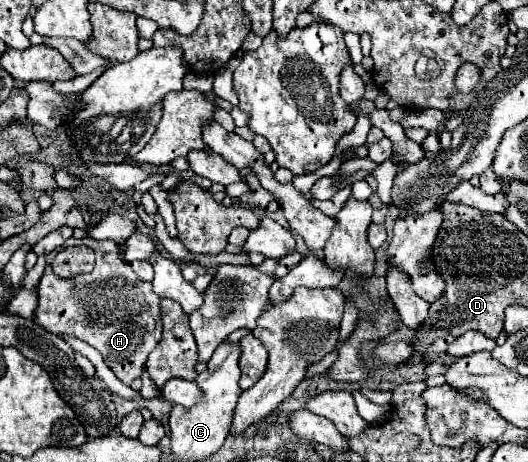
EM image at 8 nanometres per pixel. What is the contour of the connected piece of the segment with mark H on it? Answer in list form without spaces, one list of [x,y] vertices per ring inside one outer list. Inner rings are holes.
[[[89,237],[91,249],[97,255],[95,267],[89,273],[81,273],[63,279],[45,267],[45,273],[37,285],[39,305],[33,321],[55,335],[75,335],[77,339],[93,345],[109,365],[109,369],[125,383],[141,375],[147,355],[161,341],[159,297],[153,293],[151,283],[141,281],[129,263],[119,255],[115,241],[97,241]],[[125,281],[125,295],[123,295]]]

